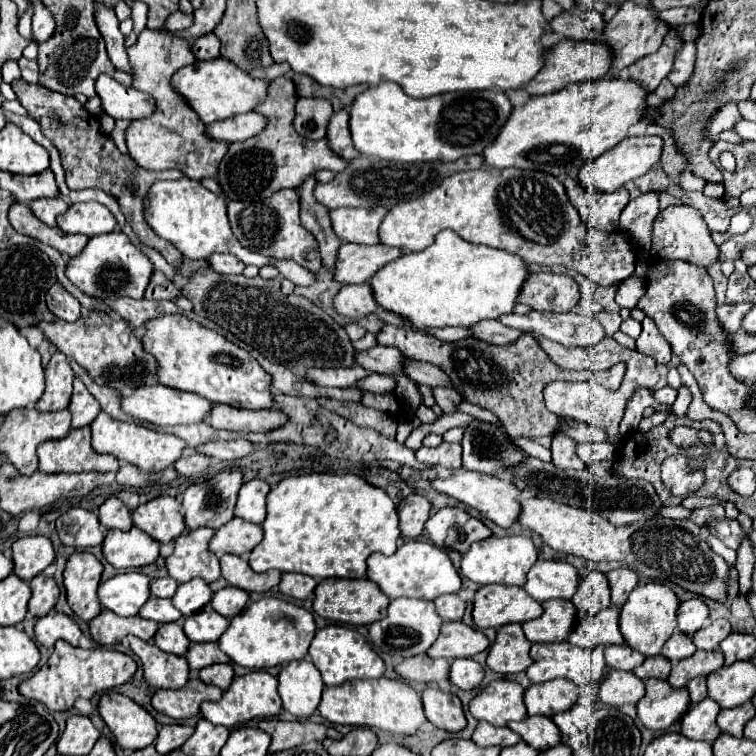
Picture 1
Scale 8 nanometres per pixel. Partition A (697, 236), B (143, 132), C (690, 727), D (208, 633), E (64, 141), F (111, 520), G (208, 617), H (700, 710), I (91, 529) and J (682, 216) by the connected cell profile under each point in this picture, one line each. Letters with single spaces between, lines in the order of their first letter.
A J
B
C H
D G
E
F
I

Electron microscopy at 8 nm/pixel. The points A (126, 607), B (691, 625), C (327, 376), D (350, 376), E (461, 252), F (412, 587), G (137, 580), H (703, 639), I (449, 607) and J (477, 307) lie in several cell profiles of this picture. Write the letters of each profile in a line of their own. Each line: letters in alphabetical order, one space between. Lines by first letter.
A G
B
C D
E J
F
H
I

